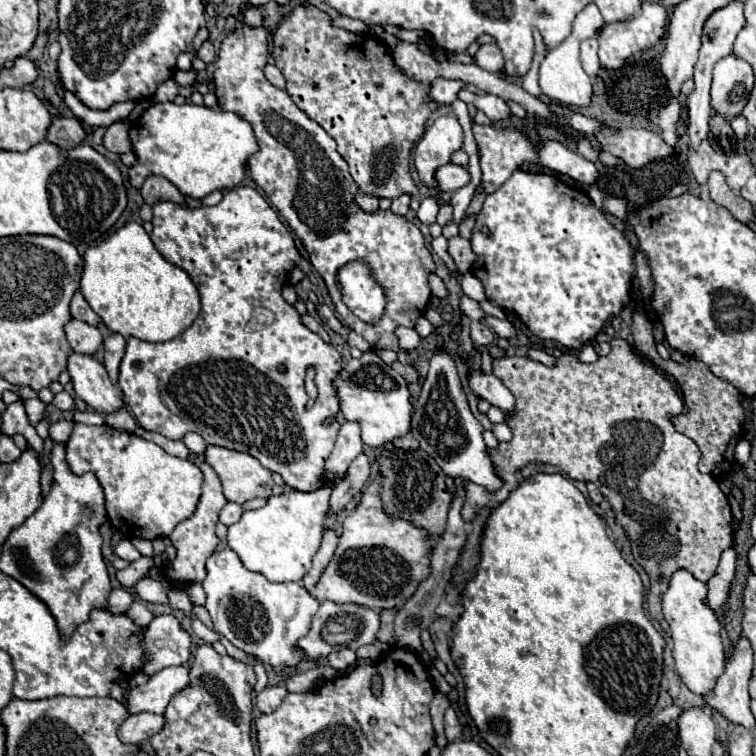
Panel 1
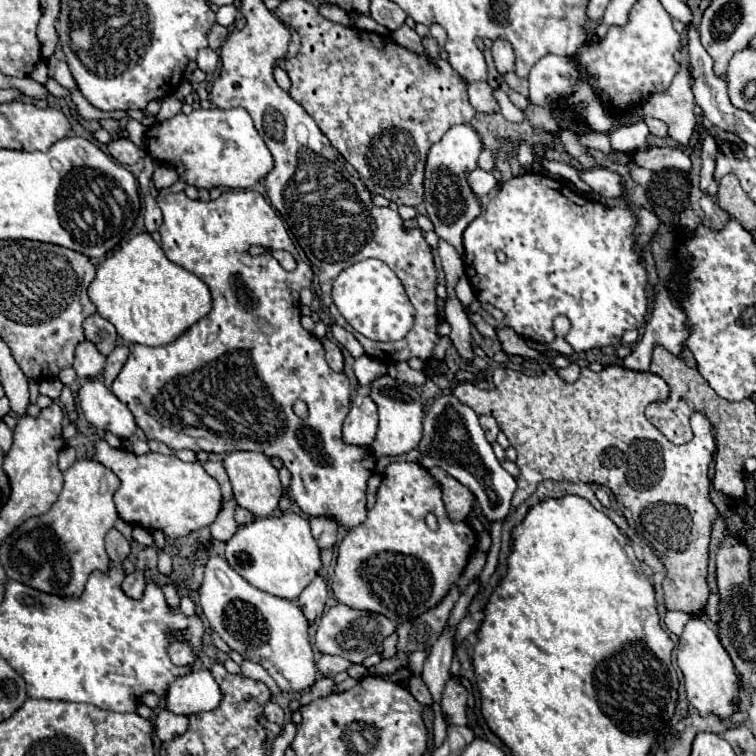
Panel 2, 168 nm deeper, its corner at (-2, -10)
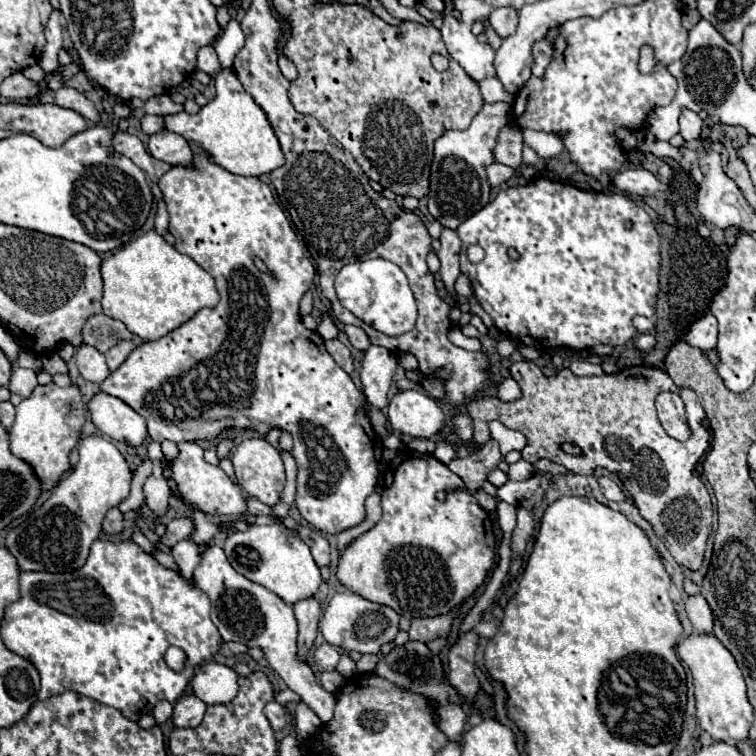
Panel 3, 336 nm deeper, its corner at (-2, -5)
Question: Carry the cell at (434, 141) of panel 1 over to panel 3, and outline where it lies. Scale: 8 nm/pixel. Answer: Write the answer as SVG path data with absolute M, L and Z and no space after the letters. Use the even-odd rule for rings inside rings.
M504 101L486 103L476 121L470 123L466 131L448 131L434 143L434 161L430 173L430 193L428 209L436 221L448 229L458 229L472 213L480 211L490 201L490 183L486 177L486 167L494 163L494 147L498 143L500 129L510 121L512 107Z

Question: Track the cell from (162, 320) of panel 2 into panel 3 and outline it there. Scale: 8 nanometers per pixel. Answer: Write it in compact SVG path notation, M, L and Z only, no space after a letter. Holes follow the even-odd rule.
M155 230L148 231L114 251L102 261L104 313L122 321L144 341L160 339L182 323L192 319L202 307L214 307L220 301L214 277L194 259L182 255Z

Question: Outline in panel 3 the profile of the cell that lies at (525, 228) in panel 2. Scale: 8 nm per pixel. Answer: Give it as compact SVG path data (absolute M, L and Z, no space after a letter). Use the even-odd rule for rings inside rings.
M536 179L528 185L522 187L510 187L506 191L500 191L496 195L494 201L490 201L484 209L480 209L478 213L474 213L472 217L468 217L460 227L460 239L462 239L462 249L460 249L460 267L462 273L468 273L470 281L472 281L472 289L474 289L474 297L478 299L478 303L482 305L482 309L492 317L494 325L508 337L512 337L518 343L524 343L528 347L534 349L550 349L550 347L570 347L570 349L588 349L600 343L606 345L624 345L628 343L632 337L638 335L636 327L632 325L632 317L636 315L644 315L644 317L654 317L656 313L656 295L660 289L658 283L658 273L660 273L660 239L658 239L658 231L656 225L652 221L652 217L638 207L626 193L622 191L614 191L614 193L594 193L594 191L582 191L576 189L572 185L564 185L564 183L554 183L550 179ZM470 245L480 245L486 251L484 261L480 263L470 263L466 259L466 249ZM514 247L520 253L518 261L512 261L508 257L508 249Z

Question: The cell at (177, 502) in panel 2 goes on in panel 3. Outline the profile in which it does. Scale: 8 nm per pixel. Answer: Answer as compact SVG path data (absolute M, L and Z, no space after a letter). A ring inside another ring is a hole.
M184 441L184 443L178 443L178 447L180 447L180 455L178 455L174 467L168 467L168 463L164 461L164 475L174 477L178 481L178 493L186 501L190 501L200 511L210 513L210 515L242 515L242 513L246 513L248 497L242 491L242 487L238 483L234 483L220 467L214 467L204 461L204 457L202 457L204 449L198 443Z

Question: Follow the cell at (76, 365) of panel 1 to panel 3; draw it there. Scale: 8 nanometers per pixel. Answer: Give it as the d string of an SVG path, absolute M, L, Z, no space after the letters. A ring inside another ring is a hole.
M98 393L90 399L88 409L92 413L94 425L110 439L132 447L138 447L146 441L146 421L124 401L106 393Z

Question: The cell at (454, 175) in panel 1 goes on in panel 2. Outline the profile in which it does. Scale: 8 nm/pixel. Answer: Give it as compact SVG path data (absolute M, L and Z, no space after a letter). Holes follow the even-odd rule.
M476 168L474 172L468 174L468 186L472 188L472 192L474 192L476 198L482 198L482 196L494 192L496 180L494 180L492 172L484 172L484 170Z

